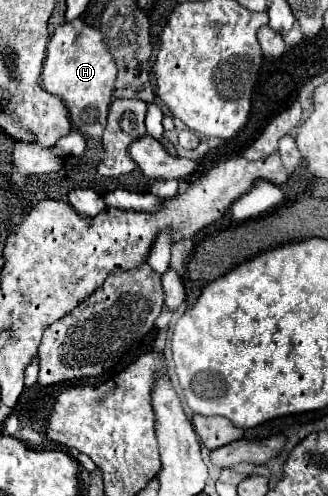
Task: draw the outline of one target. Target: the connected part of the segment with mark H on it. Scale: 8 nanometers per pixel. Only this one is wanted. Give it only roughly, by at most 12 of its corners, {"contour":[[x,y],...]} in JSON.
{"contour":[[97,28],[55,30],[41,86],[101,142],[115,58]]}

